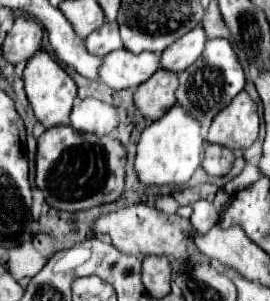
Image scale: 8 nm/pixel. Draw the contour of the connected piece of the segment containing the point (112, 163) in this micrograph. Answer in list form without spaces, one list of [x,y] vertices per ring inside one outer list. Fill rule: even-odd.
[[[53,126],[43,132],[43,136],[39,138],[39,144],[37,144],[35,184],[45,194],[45,200],[49,202],[49,206],[53,206],[57,210],[89,210],[93,206],[115,202],[123,194],[125,160],[127,160],[127,150],[117,138],[77,132],[71,126]]]

